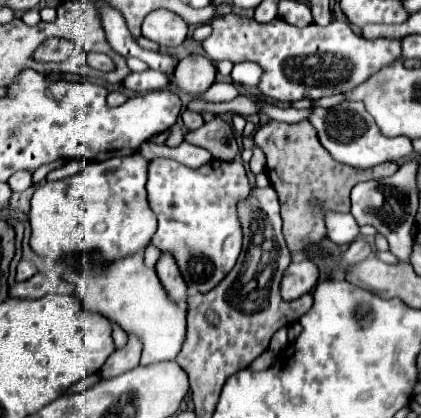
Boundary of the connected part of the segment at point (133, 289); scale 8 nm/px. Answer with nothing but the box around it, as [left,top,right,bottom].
[62,253,186,365]

